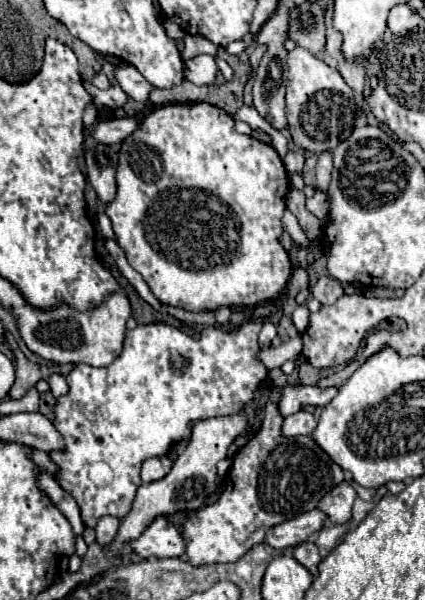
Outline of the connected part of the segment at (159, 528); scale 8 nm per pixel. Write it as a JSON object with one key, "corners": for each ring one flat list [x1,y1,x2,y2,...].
{"corners":[[157,517,129,547,143,559,147,557,179,557,185,551,181,533,165,517]]}

